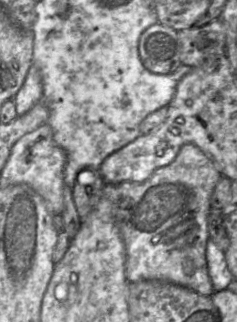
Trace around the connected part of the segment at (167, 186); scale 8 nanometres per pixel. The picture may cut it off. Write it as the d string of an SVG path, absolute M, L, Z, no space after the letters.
M188 143L181 147L172 163L155 170L146 181L104 185L103 195L111 202L126 249L125 276L128 283L153 280L186 287L204 296L214 293L205 252L209 239L207 222L210 198L221 176L214 161L198 146Z

